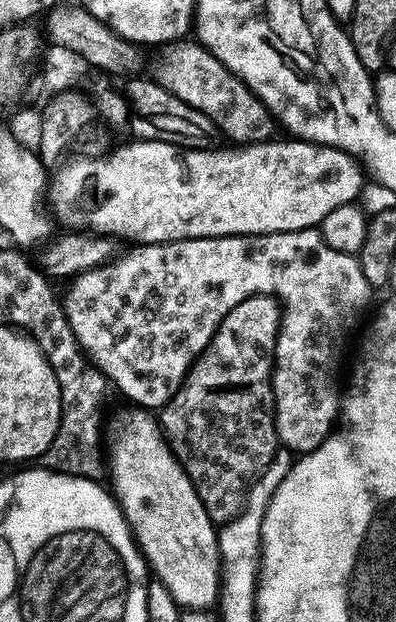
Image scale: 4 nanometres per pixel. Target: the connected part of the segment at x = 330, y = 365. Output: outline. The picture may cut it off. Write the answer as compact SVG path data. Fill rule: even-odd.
M310 228L307 230L284 230L274 234L228 234L222 238L188 238L178 242L155 242L152 244L137 244L132 247L134 250L123 258L103 265L96 266L94 270L88 270L76 275L68 283L69 291L63 297L63 309L65 311L65 321L72 337L77 339L77 345L91 359L92 365L110 383L113 382L130 398L133 402L138 402L141 408L160 408L172 398L175 391L183 385L185 379L189 377L190 370L194 363L204 354L205 350L212 342L214 335L227 312L235 308L243 300L247 300L256 294L272 294L276 296L282 307L281 331L277 337L277 353L275 355L276 370L273 375L273 404L275 407L275 417L277 419L277 441L284 449L300 456L310 454L323 440L329 437L335 429L335 423L343 410L343 398L337 395L337 377L341 374L341 361L345 358L345 345L349 342L349 337L353 334L353 329L361 322L361 317L365 314L365 309L369 306L369 297L375 294L374 287L367 284L367 276L363 276L363 268L357 262L356 257L343 252L335 252L323 240L320 229Z

